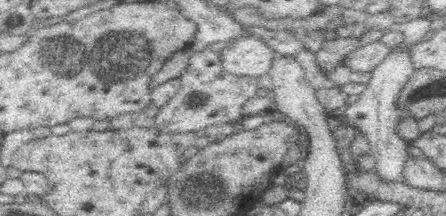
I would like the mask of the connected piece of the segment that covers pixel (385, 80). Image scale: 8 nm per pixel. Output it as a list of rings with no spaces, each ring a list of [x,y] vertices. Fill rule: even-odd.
[[[416,18],[409,22],[392,23],[388,31],[404,34],[403,41],[392,49],[380,65],[374,68],[367,88],[359,94],[355,103],[348,105],[344,116],[347,122],[353,123],[356,128],[368,139],[370,145],[369,167],[382,177],[384,182],[402,180],[403,169],[409,156],[409,144],[396,134],[400,110],[396,108],[396,101],[402,87],[415,72],[412,60],[409,59],[407,48],[418,42],[430,30],[430,22],[426,18]]]

